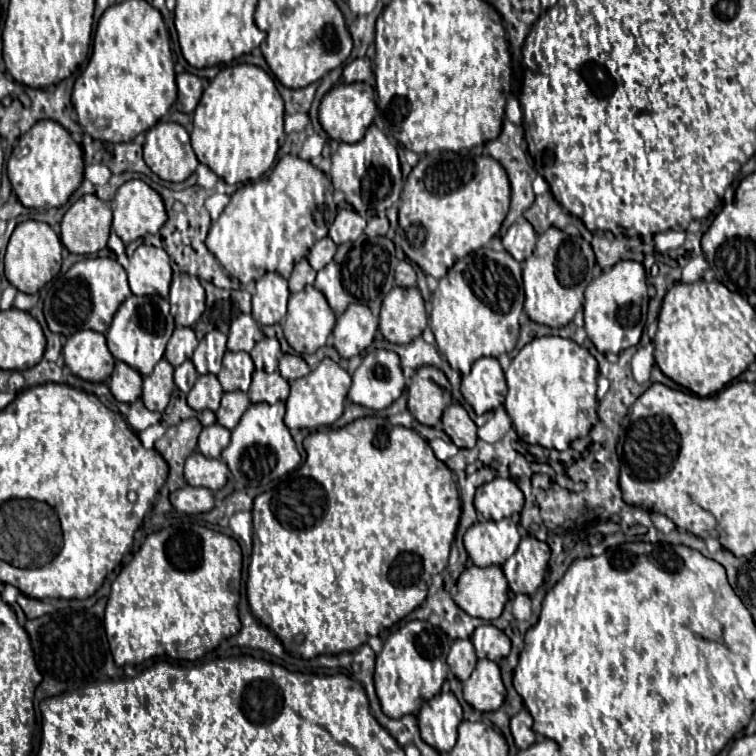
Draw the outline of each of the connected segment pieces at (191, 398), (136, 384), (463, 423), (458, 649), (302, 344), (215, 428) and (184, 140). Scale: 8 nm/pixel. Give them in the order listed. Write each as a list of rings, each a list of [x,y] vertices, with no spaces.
[[[202,375],[198,377],[198,381],[194,383],[194,387],[188,393],[188,405],[194,411],[216,411],[220,407],[220,399],[222,399],[222,387],[216,379],[216,375]]]
[[[118,361],[108,387],[118,401],[134,403],[142,393],[142,375],[136,369],[132,369],[130,365]]]
[[[452,403],[450,407],[446,407],[442,415],[442,425],[444,433],[454,441],[454,445],[464,449],[472,449],[476,445],[476,423],[468,417],[466,409],[460,403]]]
[[[470,639],[454,641],[454,645],[450,647],[450,653],[448,653],[448,667],[460,681],[466,681],[470,677],[470,673],[476,667],[476,661],[478,659],[476,659],[474,645]]]
[[[306,285],[300,293],[290,295],[284,335],[296,353],[310,355],[324,347],[334,323],[336,315],[326,297],[312,285]]]
[[[218,423],[204,427],[200,437],[198,437],[198,449],[204,457],[210,459],[218,459],[222,449],[230,443],[230,431]]]
[[[156,123],[148,133],[146,133],[146,145],[144,145],[144,161],[146,165],[164,181],[180,183],[188,179],[196,167],[198,159],[190,147],[190,135],[188,131],[178,125],[178,123]]]

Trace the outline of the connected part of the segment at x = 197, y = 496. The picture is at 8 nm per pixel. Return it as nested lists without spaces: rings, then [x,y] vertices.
[[[182,487],[170,495],[170,503],[176,511],[186,515],[200,515],[208,513],[214,507],[212,491],[206,487]]]

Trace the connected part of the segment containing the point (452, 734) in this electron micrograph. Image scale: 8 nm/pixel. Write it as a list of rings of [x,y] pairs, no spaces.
[[[445,682],[439,694],[426,701],[418,715],[422,739],[436,751],[450,751],[456,745],[462,707]]]

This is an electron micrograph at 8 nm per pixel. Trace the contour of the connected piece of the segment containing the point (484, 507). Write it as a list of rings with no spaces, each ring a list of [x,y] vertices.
[[[496,477],[490,483],[478,487],[474,505],[486,521],[502,521],[522,511],[524,495],[512,479]]]

